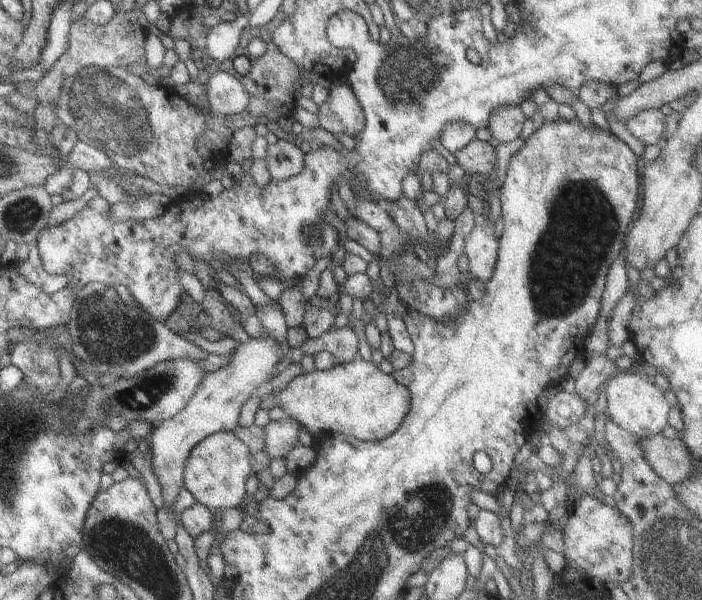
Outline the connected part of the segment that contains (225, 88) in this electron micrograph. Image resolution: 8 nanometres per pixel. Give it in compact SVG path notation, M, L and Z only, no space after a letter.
M212 72L206 84L206 96L209 111L224 116L242 111L250 100L250 94L242 82L227 72Z

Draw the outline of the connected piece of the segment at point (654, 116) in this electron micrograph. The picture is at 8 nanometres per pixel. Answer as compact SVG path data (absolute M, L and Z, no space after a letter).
M646 108L646 110L638 110L628 122L626 126L628 132L638 138L644 146L650 144L658 144L662 147L664 144L664 130L666 124L666 116L659 108Z

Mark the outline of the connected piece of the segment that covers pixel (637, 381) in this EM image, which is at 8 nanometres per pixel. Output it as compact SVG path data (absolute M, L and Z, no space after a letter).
M618 372L601 388L599 397L614 424L638 438L650 438L662 433L667 424L671 404L664 390L634 372Z

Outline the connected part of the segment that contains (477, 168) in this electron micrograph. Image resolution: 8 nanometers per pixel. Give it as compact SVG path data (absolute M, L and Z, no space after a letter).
M474 139L453 155L453 161L467 174L492 175L496 170L496 150L488 141Z

